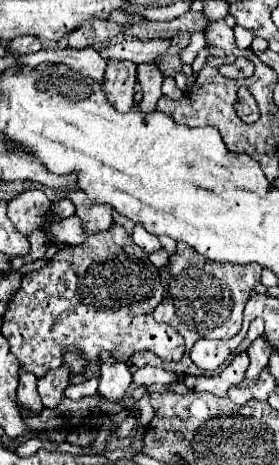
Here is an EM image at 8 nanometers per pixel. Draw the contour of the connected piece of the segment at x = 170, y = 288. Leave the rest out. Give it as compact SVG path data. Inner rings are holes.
M177 242L177 252L169 258L169 266L161 272L161 282L163 282L163 300L155 308L155 318L161 322L171 324L181 332L185 342L185 354L178 362L165 362L157 358L153 352L139 352L131 356L131 362L142 368L145 366L161 367L179 374L201 375L202 371L195 366L190 359L191 346L197 342L197 338L231 338L241 330L241 320L243 320L243 308L251 296L253 286L261 278L261 266L257 264L225 264L225 262L213 262L205 258L203 254L197 254L189 244ZM225 274L235 274L235 284L229 284L229 276Z

